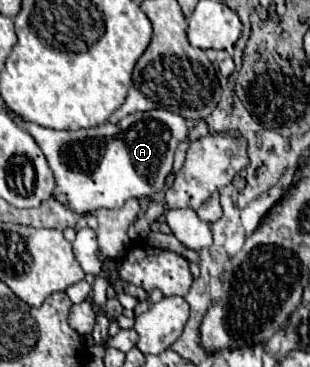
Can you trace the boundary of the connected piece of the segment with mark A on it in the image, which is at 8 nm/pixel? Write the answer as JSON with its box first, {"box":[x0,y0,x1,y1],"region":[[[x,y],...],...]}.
{"box":[22,109,188,215],"region":[[[166,109],[134,113],[118,123],[78,131],[54,131],[30,121],[22,121],[22,127],[40,145],[54,173],[54,199],[78,215],[102,207],[120,209],[132,197],[144,199],[164,189],[174,151],[180,141],[188,139],[186,121]]]}

